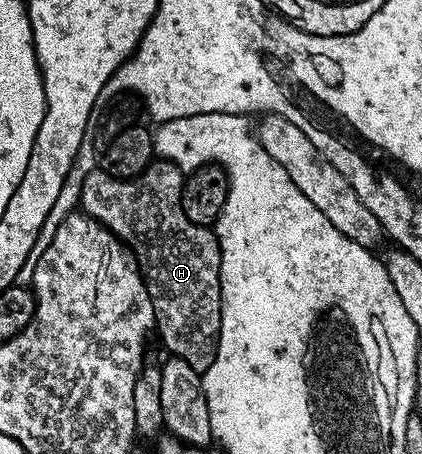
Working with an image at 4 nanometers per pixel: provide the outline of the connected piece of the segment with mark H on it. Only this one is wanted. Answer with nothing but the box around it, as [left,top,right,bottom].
[81,158,222,374]

